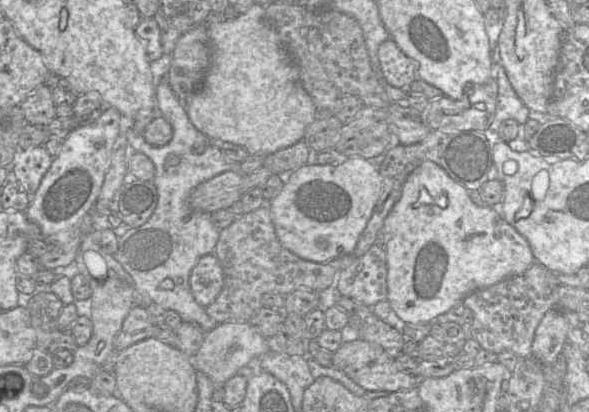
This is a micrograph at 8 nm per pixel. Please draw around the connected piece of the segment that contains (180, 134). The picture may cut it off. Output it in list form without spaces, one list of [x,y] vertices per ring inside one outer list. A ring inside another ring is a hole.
[[[167,77],[156,87],[156,108],[158,114],[165,117],[172,126],[173,136],[169,143],[164,146],[150,145],[143,134],[135,133],[132,129],[127,131],[126,138],[132,148],[148,156],[155,165],[156,172],[152,182],[158,192],[157,206],[145,224],[128,229],[118,238],[118,250],[112,256],[132,277],[139,303],[155,302],[166,310],[177,312],[183,321],[192,322],[204,332],[208,332],[216,327],[217,322],[196,302],[190,289],[189,277],[199,259],[214,252],[220,229],[212,223],[211,213],[192,209],[188,204],[188,197],[199,184],[223,172],[239,170],[240,163],[249,154],[244,148],[232,143],[237,162],[226,163],[223,151],[191,123],[184,104],[175,95]],[[195,142],[209,145],[203,153],[197,154],[193,151]],[[171,154],[179,157],[178,165],[167,166],[166,160]],[[165,279],[173,281],[173,289],[160,289],[159,284]]]

